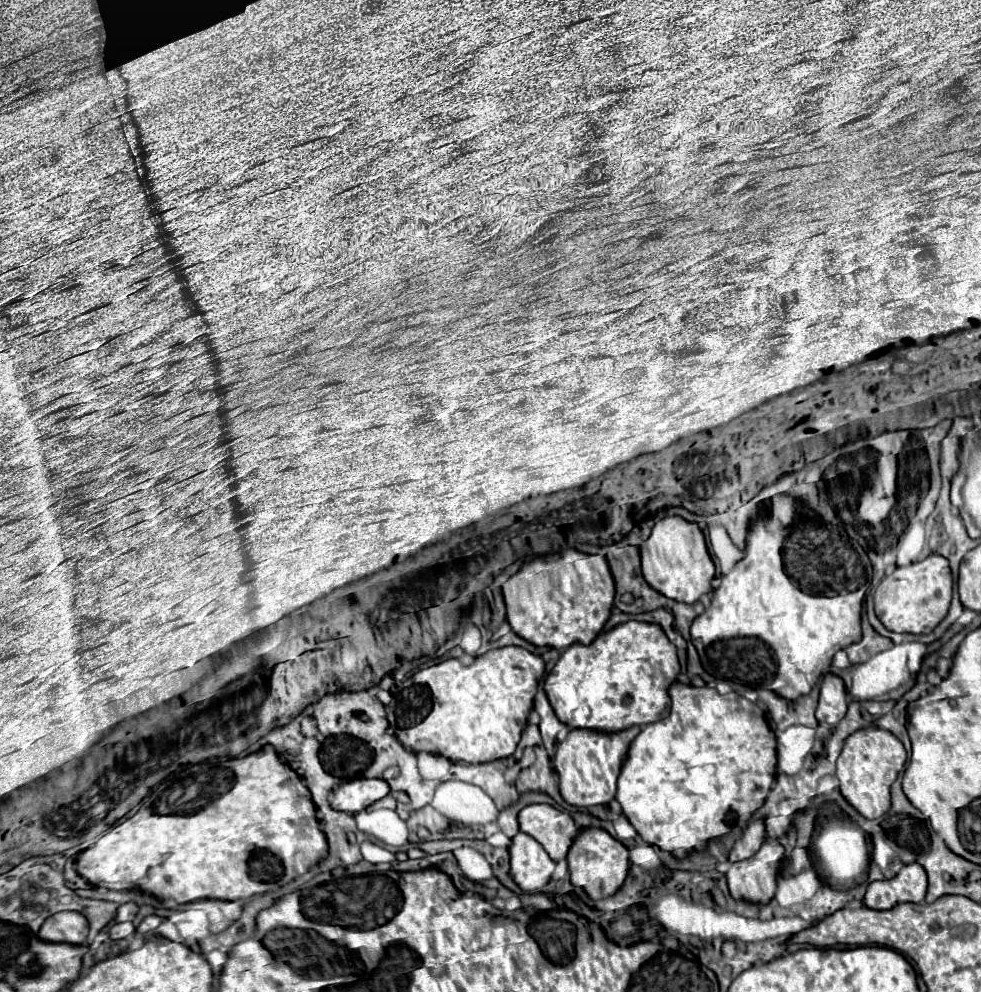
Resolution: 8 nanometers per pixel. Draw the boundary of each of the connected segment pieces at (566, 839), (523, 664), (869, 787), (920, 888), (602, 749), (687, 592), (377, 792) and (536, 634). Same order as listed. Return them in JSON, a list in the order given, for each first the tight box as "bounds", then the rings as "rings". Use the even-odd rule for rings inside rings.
[{"bounds":[518,803,578,861],"rings":[[[548,803],[526,805],[518,813],[518,825],[520,831],[534,837],[554,861],[566,857],[574,837],[578,835],[578,827],[572,817]]]},{"bounds":[386,645,542,763],"rings":[[[514,645],[490,649],[470,665],[446,659],[416,671],[410,677],[412,685],[400,697],[394,697],[394,705],[386,705],[386,715],[394,735],[416,753],[426,751],[450,761],[488,763],[516,751],[542,675],[542,657]]]},{"bounds":[836,725,906,819],"rings":[[[870,725],[854,731],[844,741],[844,749],[836,763],[836,777],[846,801],[866,819],[878,819],[890,809],[890,785],[906,763],[906,749],[890,731]]]},{"bounds":[864,863,926,909],"rings":[[[918,863],[904,865],[892,879],[872,881],[864,895],[870,909],[890,909],[896,903],[922,903],[926,895],[926,871]]]},{"bounds":[554,727,640,807],"rings":[[[628,727],[616,733],[592,731],[592,729],[570,729],[568,737],[558,743],[554,755],[554,769],[560,781],[560,793],[566,803],[576,807],[606,805],[616,795],[616,779],[626,757],[632,739],[640,733],[640,727]]]},{"bounds":[640,517,716,603],"rings":[[[682,517],[660,519],[650,537],[640,545],[642,555],[642,575],[652,589],[666,595],[668,599],[682,603],[696,603],[702,593],[712,591],[712,579],[716,575],[714,561],[706,549],[704,533],[696,523]]]},{"bounds":[332,779,390,813],"rings":[[[354,779],[348,783],[342,783],[332,791],[332,809],[346,811],[346,813],[358,813],[372,805],[374,801],[386,797],[390,793],[390,787],[384,779]]]},{"bounds":[504,549,614,649],"rings":[[[566,549],[558,559],[534,559],[526,563],[504,585],[504,601],[512,631],[534,645],[566,649],[572,643],[588,645],[610,617],[614,601],[614,581],[602,555],[586,555]],[[552,577],[578,577],[574,589],[560,589]]]}]

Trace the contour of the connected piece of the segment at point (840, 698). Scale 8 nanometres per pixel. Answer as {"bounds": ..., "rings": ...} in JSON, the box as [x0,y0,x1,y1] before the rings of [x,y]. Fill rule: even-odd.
{"bounds":[816,673,848,725],"rings":[[[826,673],[820,687],[816,719],[820,723],[834,725],[846,715],[846,707],[848,707],[848,695],[846,695],[844,681],[834,673]]]}

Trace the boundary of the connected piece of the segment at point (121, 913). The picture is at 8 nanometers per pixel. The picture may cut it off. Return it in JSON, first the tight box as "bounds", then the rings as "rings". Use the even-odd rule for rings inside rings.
{"bounds":[116,903,138,921],"rings":[[[122,903],[116,911],[116,921],[132,921],[138,913],[138,905],[136,903]]]}

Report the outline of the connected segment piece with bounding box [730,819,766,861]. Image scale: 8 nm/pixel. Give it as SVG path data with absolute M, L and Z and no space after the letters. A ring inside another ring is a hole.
M750 821L748 827L744 829L742 837L738 839L738 845L734 845L734 849L730 851L730 861L742 861L752 857L760 845L766 839L766 831L764 831L764 821Z

